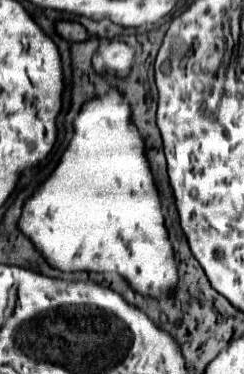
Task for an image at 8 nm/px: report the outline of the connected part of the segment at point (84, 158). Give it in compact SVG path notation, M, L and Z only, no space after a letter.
M109 90L105 92L105 96L101 98L95 98L95 100L89 100L85 102L85 106L81 108L81 112L77 114L75 118L75 134L73 134L73 140L69 144L69 148L63 152L57 168L53 170L53 174L39 186L39 190L25 202L25 208L23 208L23 214L19 218L19 228L25 236L31 238L31 242L37 246L37 250L47 258L47 262L61 270L61 272L77 272L77 270L85 270L85 272L117 272L121 274L125 280L129 280L129 284L139 292L139 294L145 294L145 296L155 296L155 298L161 298L161 296L167 296L169 290L175 286L177 282L177 266L175 266L175 260L173 260L173 248L171 248L171 242L169 242L169 236L167 236L167 230L165 230L165 224L163 224L163 214L161 214L161 204L159 204L159 192L155 188L155 182L153 182L153 176L149 172L149 162L145 158L145 144L143 144L143 136L139 134L139 130L131 124L131 108L129 104L125 102L125 98L121 94L117 94L117 90Z

